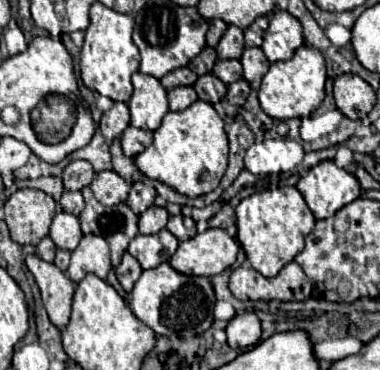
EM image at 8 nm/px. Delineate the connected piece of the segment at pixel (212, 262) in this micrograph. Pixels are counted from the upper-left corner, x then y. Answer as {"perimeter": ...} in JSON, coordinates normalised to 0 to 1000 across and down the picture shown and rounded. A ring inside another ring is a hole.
{"perimeter":[[[547,616],[511,643],[474,654],[447,719],[489,746],[563,746],[621,708],[626,654],[584,616]]]}

